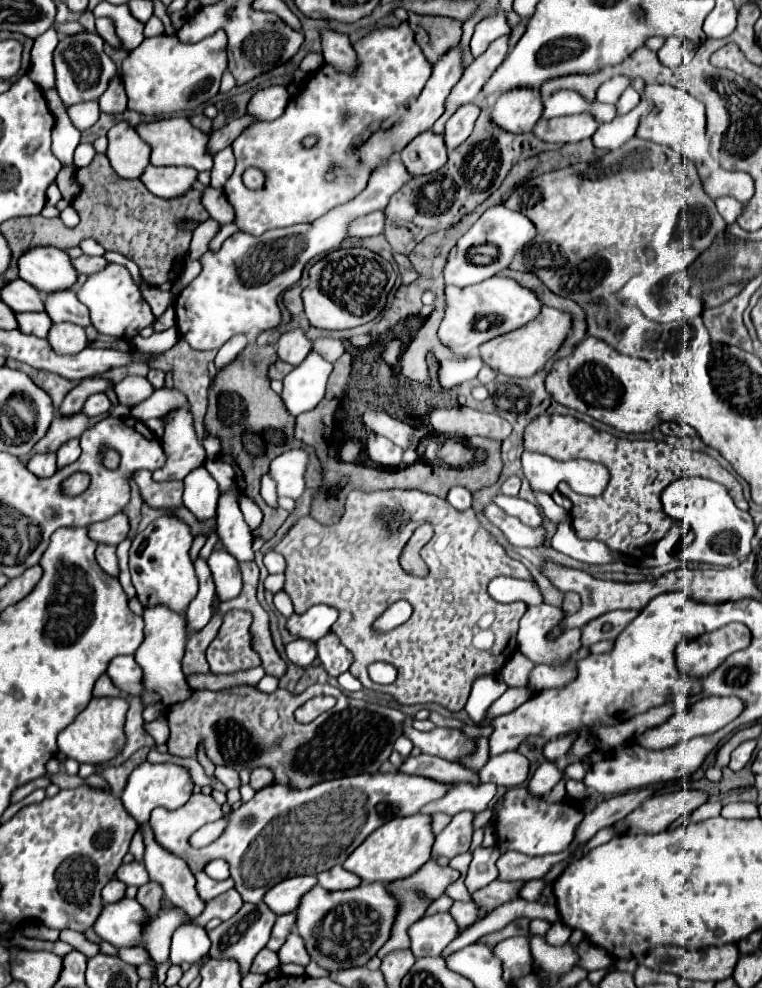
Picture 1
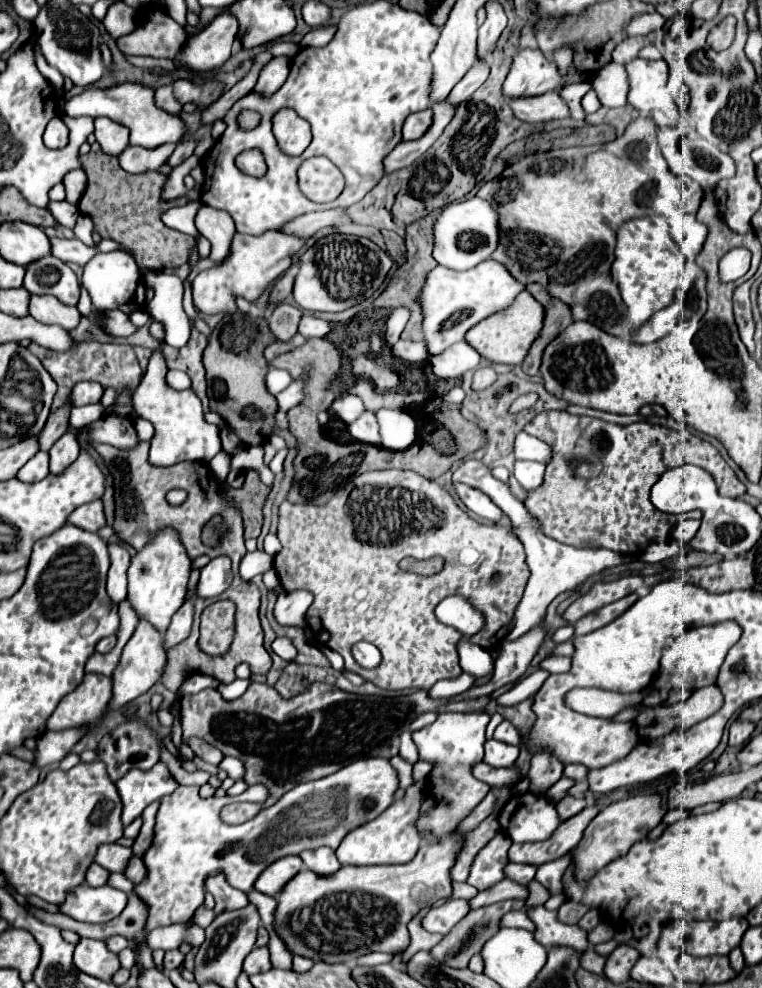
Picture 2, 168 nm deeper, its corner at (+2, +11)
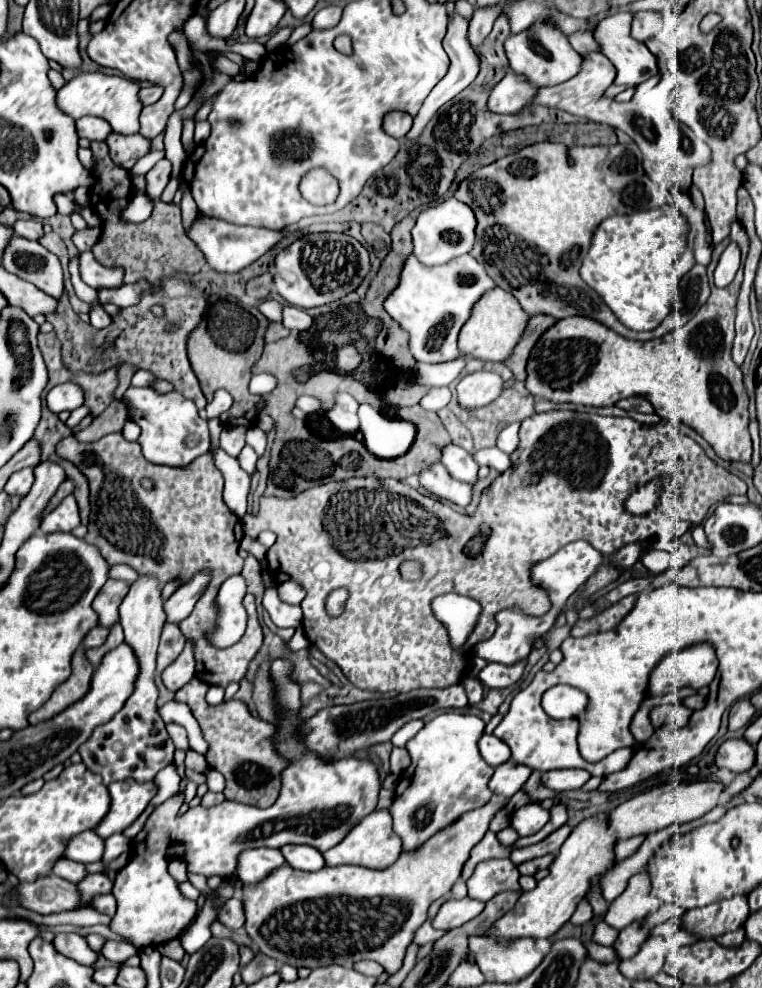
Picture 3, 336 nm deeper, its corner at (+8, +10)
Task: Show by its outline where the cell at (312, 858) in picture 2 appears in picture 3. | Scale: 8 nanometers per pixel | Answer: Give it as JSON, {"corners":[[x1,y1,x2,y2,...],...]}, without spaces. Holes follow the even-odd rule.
{"corners":[[284,845,280,851,286,857,288,865,294,867,294,869,318,871,318,869,326,867,326,861,324,861,322,853,316,851,314,847,306,847,306,845]]}

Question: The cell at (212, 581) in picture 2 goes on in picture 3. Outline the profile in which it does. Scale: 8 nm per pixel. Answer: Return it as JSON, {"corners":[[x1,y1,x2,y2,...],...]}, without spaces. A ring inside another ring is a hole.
{"corners":[[198,571,188,583,184,583,166,603,164,603,164,609,166,609,166,615,168,615,168,623,180,623,182,619,186,619,194,605,196,605,196,599,204,593,204,587,208,587,212,575,208,575,208,571]]}

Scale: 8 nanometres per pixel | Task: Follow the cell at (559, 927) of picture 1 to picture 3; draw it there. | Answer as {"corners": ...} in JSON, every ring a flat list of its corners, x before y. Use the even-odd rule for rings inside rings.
{"corners":[[488,859,478,863,472,877,466,881,468,897,488,901,502,891,520,891,518,869,510,859]]}

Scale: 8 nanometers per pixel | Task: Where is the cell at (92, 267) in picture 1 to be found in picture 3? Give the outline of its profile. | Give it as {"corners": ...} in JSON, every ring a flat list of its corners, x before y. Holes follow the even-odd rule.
{"corners":[[16,221,12,225,14,233,24,237,24,239,30,239,30,241,38,241,42,235,44,235,44,229,42,229,42,223,38,221]]}

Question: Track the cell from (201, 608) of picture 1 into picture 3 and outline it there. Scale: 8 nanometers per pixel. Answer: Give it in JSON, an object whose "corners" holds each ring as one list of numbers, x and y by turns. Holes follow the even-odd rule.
{"corners":[[174,623,164,625,162,637,160,637,160,647,158,647,158,657,156,657,156,671,158,673,162,673,180,655,184,641,186,639,184,639,178,625,174,625]]}

